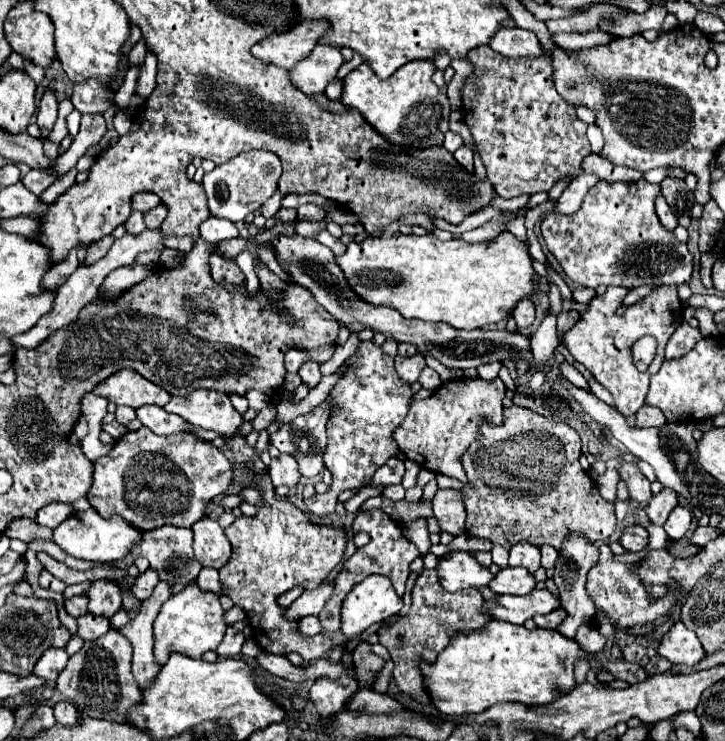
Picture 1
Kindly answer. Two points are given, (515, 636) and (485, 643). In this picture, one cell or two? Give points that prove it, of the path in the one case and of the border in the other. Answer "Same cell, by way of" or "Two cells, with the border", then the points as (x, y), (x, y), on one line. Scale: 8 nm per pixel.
Same cell, by way of (501, 645)

